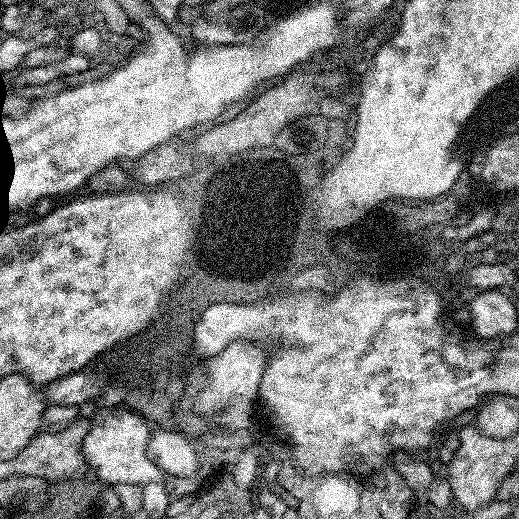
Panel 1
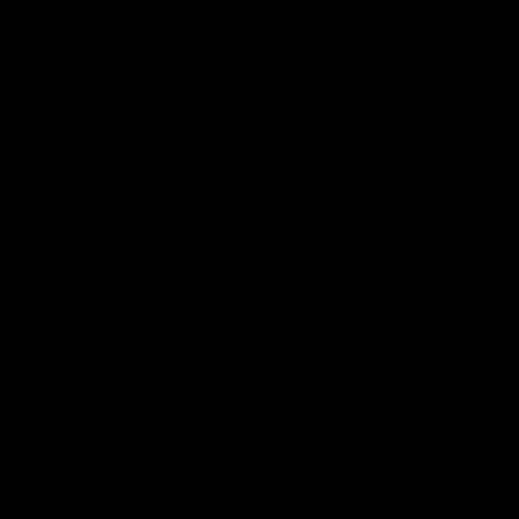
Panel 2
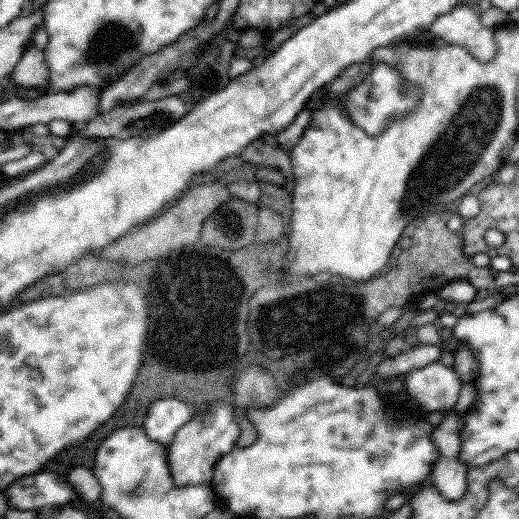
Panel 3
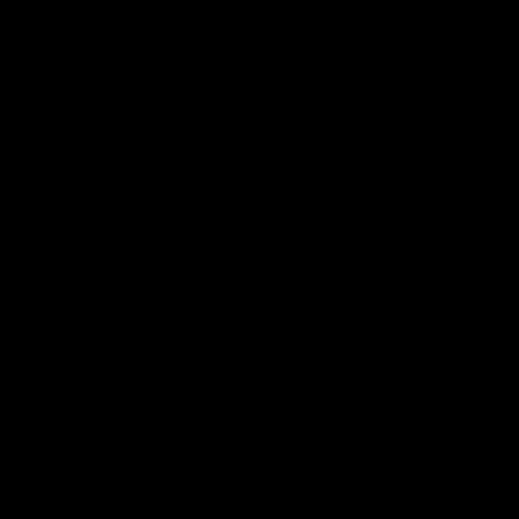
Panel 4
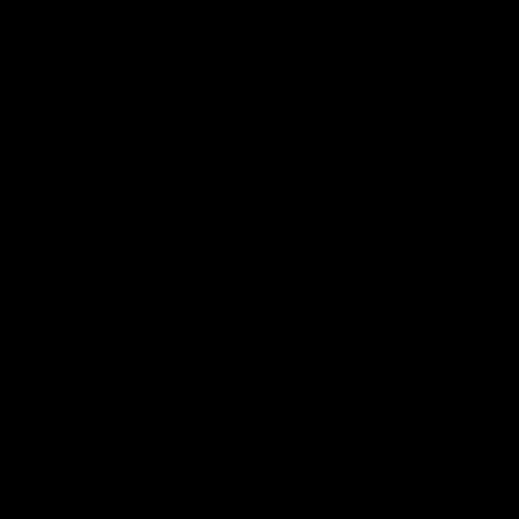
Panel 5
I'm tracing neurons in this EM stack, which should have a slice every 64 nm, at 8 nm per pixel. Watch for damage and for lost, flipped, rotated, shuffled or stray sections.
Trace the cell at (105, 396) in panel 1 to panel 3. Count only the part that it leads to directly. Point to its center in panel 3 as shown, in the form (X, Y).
(89, 490)

